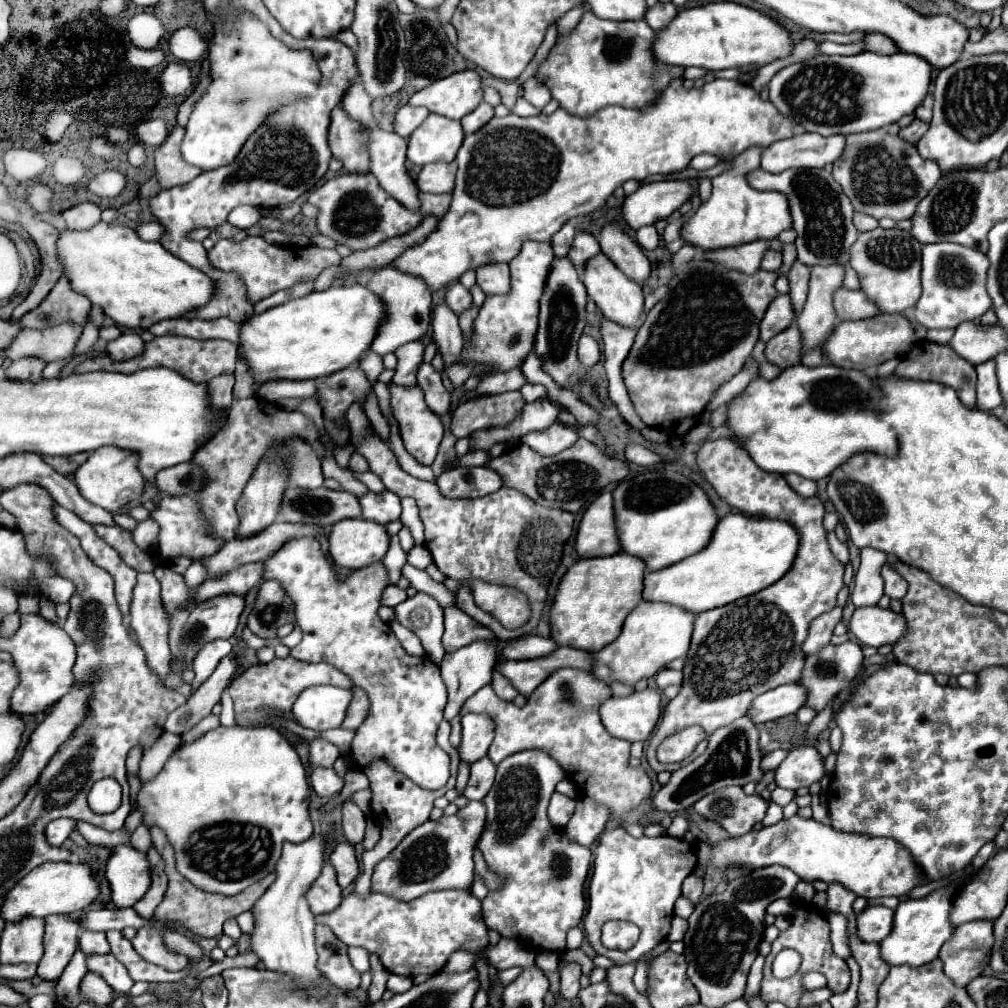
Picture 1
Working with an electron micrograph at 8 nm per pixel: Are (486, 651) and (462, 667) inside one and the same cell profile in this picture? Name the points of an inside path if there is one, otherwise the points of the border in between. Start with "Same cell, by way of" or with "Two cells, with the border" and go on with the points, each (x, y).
Same cell, by way of (461, 658)

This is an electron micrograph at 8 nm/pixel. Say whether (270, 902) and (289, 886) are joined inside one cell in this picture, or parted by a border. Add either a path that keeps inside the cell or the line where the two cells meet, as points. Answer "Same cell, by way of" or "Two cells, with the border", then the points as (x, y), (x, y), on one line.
Same cell, by way of (286, 902)

